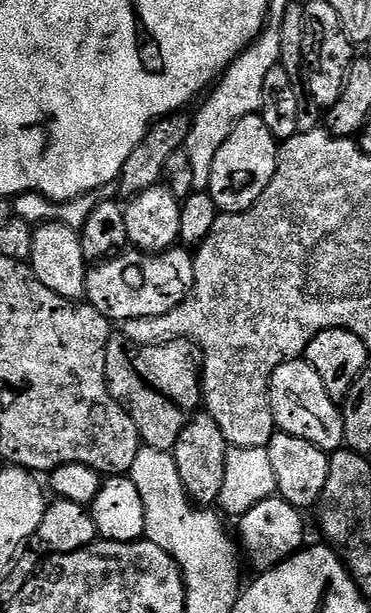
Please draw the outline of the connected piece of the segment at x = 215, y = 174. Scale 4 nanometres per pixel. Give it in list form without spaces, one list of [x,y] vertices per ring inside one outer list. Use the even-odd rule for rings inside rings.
[[[259,112],[248,113],[240,118],[228,132],[228,138],[218,147],[211,167],[206,171],[206,192],[216,204],[217,210],[226,214],[241,213],[250,208],[264,194],[265,187],[270,183],[276,170],[277,156],[276,137],[270,127],[266,127]]]

